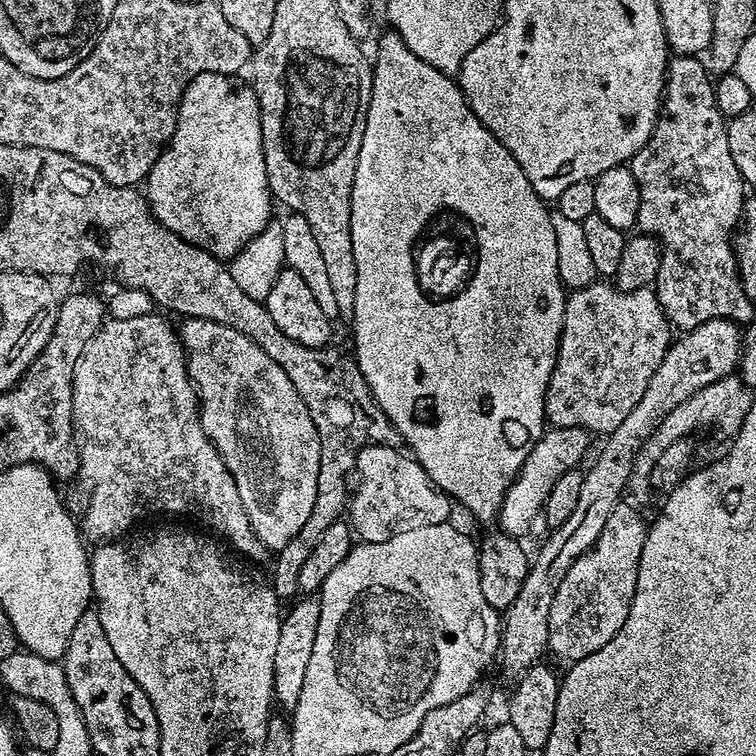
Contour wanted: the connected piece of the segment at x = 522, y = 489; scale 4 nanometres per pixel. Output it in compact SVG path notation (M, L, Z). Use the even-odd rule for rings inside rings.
M580 427L552 428L531 448L530 454L522 464L522 470L516 475L503 498L503 506L498 517L499 527L509 536L522 538L531 531L533 520L541 513L545 499L550 494L554 482L568 469L577 467L581 462L591 437Z

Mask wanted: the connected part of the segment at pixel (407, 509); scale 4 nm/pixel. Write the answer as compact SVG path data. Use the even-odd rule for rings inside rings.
M391 444L364 445L356 454L354 465L354 483L350 488L350 495L346 505L346 520L353 533L361 541L373 544L389 540L393 532L403 529L405 526L419 526L421 524L442 524L449 519L448 516L454 509L453 501L436 487L436 483L422 470L420 463L407 451Z

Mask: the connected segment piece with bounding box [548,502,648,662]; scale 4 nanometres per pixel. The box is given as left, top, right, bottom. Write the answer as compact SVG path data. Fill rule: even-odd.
M627 502L614 506L606 526L598 534L588 551L581 553L558 582L554 602L550 606L551 655L561 656L567 662L575 662L602 650L630 614L630 602L634 602L634 590L638 586L638 562L642 558L642 546L646 542L646 520L643 520Z

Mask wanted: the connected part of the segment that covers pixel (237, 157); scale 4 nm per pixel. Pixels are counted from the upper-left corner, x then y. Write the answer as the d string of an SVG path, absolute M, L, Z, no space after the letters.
M198 74L186 86L186 90L180 99L180 106L176 110L176 129L167 148L161 152L158 159L154 162L152 169L148 171L146 177L146 201L149 211L152 212L153 218L161 224L163 228L168 228L174 234L178 234L186 242L190 242L196 248L204 248L210 254L214 254L218 259L225 262L231 261L233 256L245 248L251 240L258 234L262 233L269 221L273 219L272 204L274 197L268 179L266 178L266 158L262 150L262 122L260 121L260 107L255 90L252 89L251 83L240 81L236 76L227 76L226 74Z

